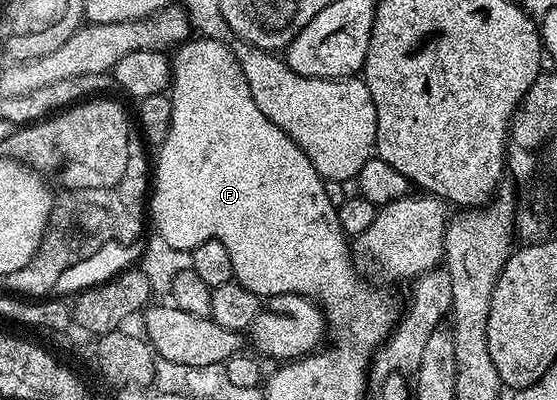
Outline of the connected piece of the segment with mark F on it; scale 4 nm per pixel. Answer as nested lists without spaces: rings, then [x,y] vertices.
[[[199,36],[184,42],[174,54],[169,136],[158,147],[159,163],[153,166],[153,189],[149,194],[149,218],[155,221],[154,233],[178,250],[194,248],[205,240],[221,240],[229,248],[229,260],[233,260],[234,281],[249,288],[249,292],[260,296],[301,294],[318,303],[328,323],[347,314],[347,334],[359,342],[359,350],[363,346],[384,345],[396,326],[394,304],[381,291],[359,279],[347,251],[348,235],[338,222],[337,206],[327,195],[325,179],[295,141],[257,108],[234,49],[227,42]]]

